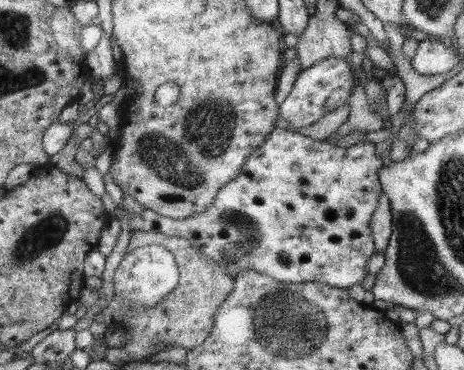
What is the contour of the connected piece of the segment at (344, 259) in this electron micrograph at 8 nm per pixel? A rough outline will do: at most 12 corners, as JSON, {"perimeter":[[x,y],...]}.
{"perimeter":[[275,127],[183,220],[232,279],[349,288],[368,274],[383,162]]}

